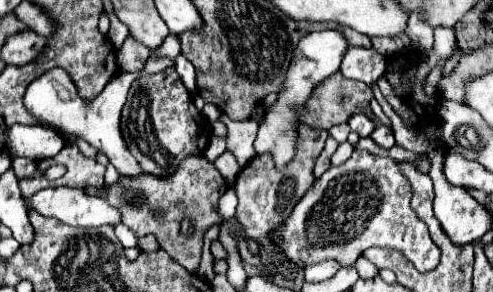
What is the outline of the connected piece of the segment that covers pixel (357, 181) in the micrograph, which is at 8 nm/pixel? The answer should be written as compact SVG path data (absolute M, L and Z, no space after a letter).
M353 151L349 161L325 171L301 197L291 215L271 231L273 243L289 263L299 269L319 261L335 259L349 267L369 247L401 251L417 271L437 267L439 247L431 241L425 223L409 207L411 187L391 157L377 157L369 151Z

